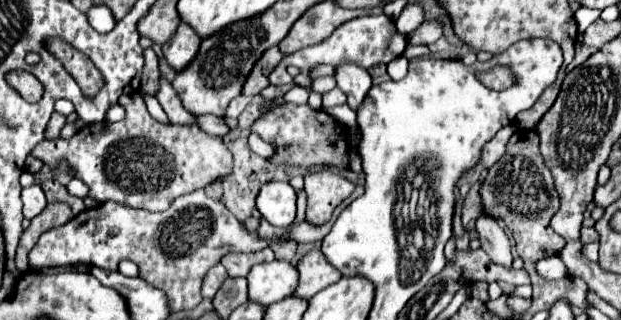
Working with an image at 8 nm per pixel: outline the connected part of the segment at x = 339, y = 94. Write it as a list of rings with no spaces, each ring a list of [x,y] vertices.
[[[335,87],[333,91],[329,91],[329,93],[323,95],[323,109],[335,107],[335,105],[343,105],[345,99],[347,99],[347,97],[343,97],[343,91],[341,91],[339,87]]]

